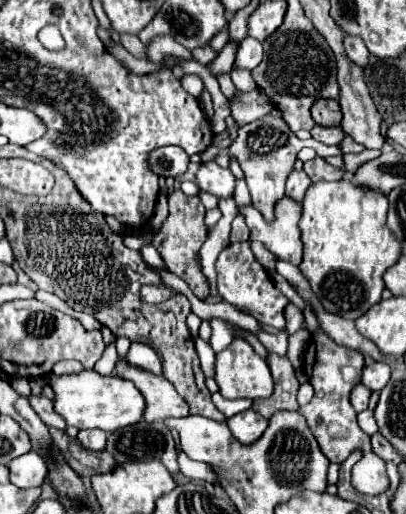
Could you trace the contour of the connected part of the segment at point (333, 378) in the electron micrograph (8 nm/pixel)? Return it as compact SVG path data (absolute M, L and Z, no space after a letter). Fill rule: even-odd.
M322 329L310 333L310 343L304 353L304 373L314 387L314 397L308 405L298 411L306 417L322 453L332 463L342 463L354 449L368 451L370 435L366 435L356 423L356 411L350 405L350 393L360 383L360 373L364 367L364 355L356 349L342 347L334 343Z

